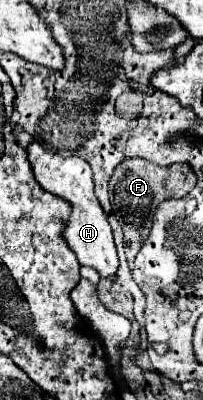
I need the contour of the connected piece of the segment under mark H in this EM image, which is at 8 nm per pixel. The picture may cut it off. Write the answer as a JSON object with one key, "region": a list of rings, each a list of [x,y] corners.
{"region":[[[33,141],[29,145],[27,157],[31,161],[31,167],[33,167],[33,173],[35,173],[35,179],[39,181],[39,185],[49,193],[67,199],[73,205],[73,213],[67,221],[63,237],[65,237],[69,249],[77,255],[79,265],[97,269],[101,273],[101,277],[115,275],[117,267],[119,267],[119,257],[117,257],[113,233],[111,233],[111,227],[107,221],[107,213],[103,211],[101,203],[97,201],[97,197],[93,193],[93,179],[91,179],[89,163],[75,155],[63,157],[57,153],[49,153],[37,141]]]}

